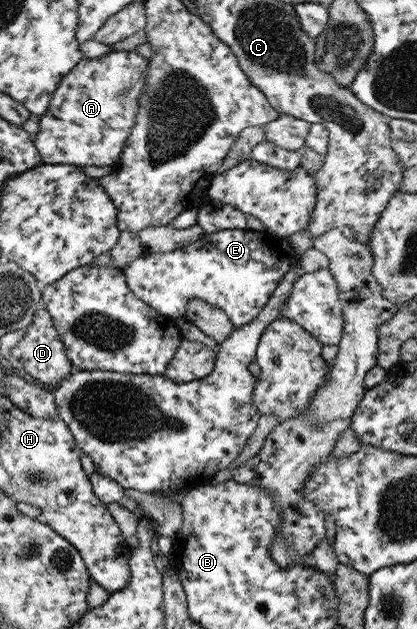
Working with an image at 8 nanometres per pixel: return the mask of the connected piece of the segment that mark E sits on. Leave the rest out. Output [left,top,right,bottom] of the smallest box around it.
[123,229,299,328]

